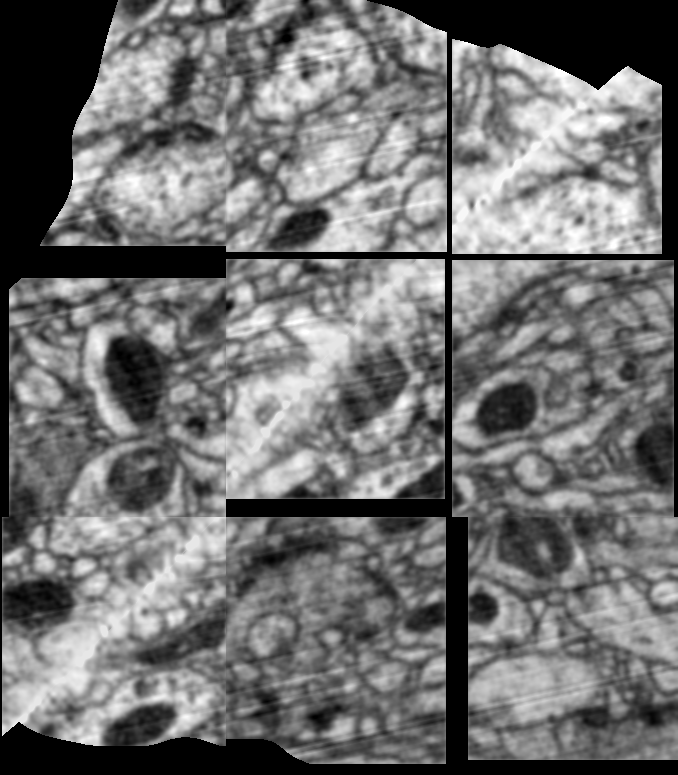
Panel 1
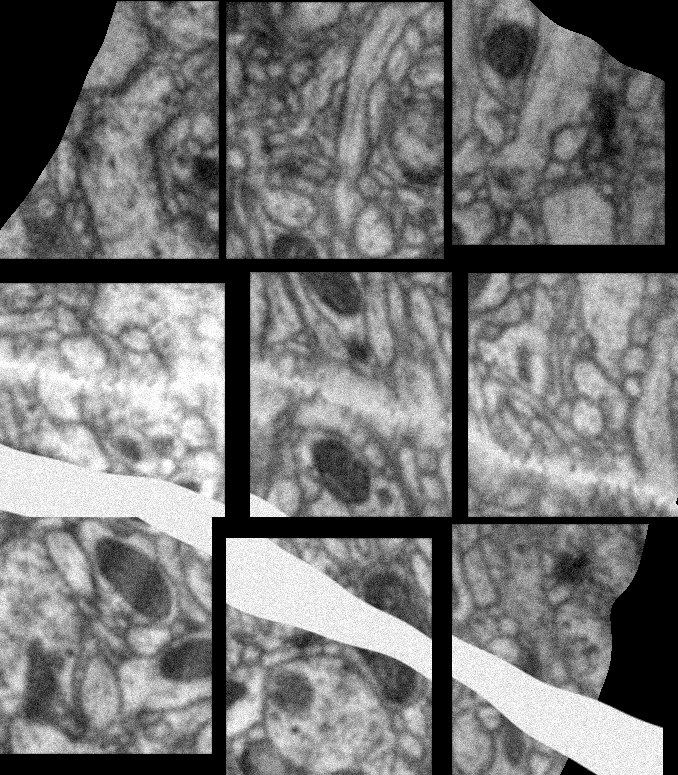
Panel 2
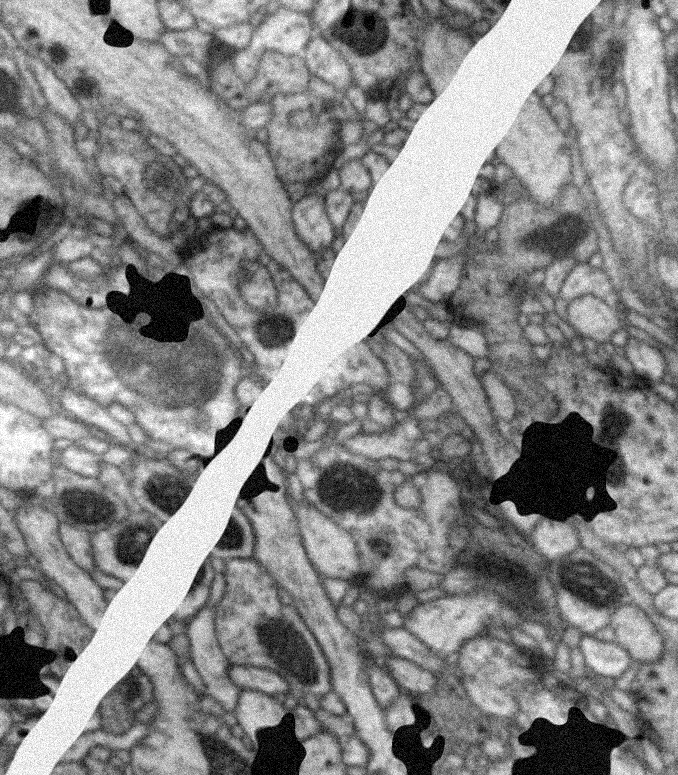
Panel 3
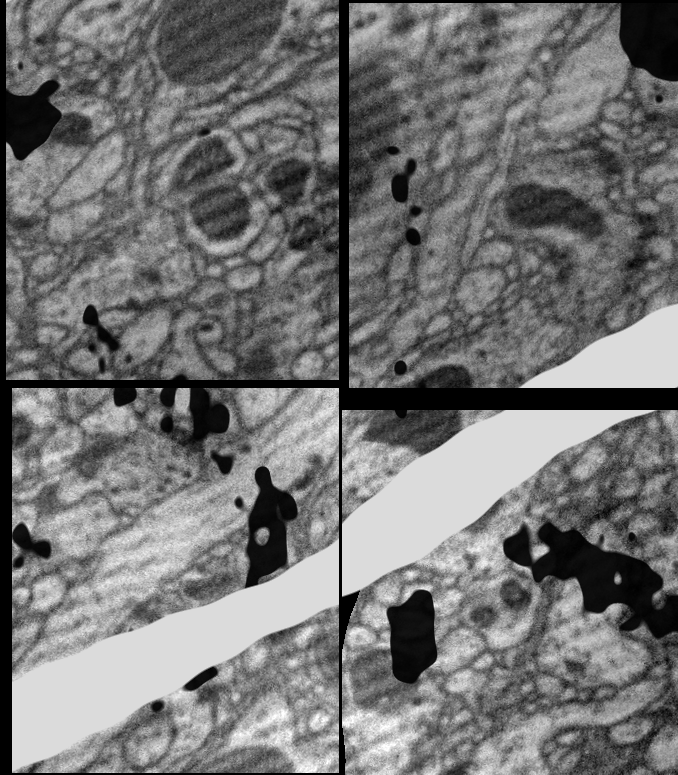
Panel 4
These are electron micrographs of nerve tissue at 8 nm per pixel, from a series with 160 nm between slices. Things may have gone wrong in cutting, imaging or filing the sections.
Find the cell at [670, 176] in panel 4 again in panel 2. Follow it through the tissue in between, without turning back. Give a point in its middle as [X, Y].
[478, 279]

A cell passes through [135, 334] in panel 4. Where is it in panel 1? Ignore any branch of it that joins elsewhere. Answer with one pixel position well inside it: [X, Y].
[65, 283]

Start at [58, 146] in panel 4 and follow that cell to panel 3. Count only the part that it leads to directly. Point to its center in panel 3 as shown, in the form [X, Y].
[351, 491]

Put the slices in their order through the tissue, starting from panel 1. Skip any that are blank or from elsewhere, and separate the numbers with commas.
1, 2, 3, 4

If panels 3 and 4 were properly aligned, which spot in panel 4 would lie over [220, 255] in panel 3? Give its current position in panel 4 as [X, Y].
[186, 700]

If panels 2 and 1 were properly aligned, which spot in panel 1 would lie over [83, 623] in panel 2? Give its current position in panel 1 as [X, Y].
[172, 232]

